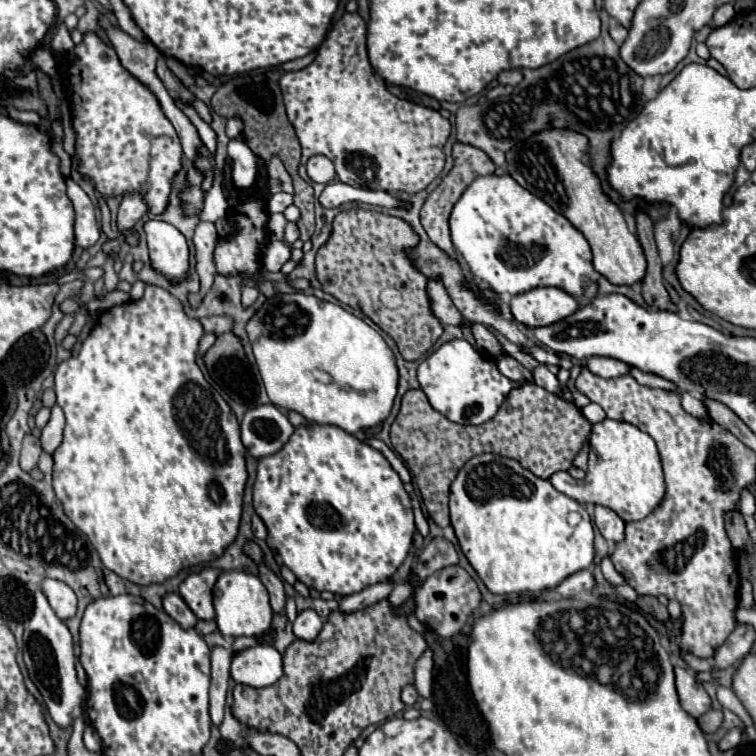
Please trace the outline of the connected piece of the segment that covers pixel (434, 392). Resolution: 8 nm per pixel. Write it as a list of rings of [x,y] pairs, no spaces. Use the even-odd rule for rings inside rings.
[[[455,339],[443,343],[437,351],[425,357],[417,369],[417,379],[425,391],[431,407],[443,413],[449,421],[459,425],[481,425],[501,409],[509,391],[521,387],[523,383],[507,379],[499,369],[493,357],[483,355],[467,341]]]

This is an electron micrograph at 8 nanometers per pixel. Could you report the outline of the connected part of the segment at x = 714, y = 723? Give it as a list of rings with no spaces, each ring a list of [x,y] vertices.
[[[711,709],[699,719],[699,727],[703,729],[703,733],[715,733],[721,725],[723,725],[723,711]]]

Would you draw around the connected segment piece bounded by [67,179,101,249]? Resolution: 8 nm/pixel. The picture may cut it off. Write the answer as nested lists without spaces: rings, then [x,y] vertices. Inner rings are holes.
[[[67,179],[67,195],[75,207],[75,245],[89,249],[101,237],[101,231],[95,219],[95,205],[73,179]]]

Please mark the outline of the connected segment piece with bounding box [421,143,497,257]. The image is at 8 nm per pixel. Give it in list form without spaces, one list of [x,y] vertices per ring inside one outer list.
[[[455,143],[453,147],[453,159],[455,159],[455,165],[453,169],[441,179],[441,183],[437,185],[437,189],[427,197],[423,209],[421,209],[421,223],[429,235],[429,239],[439,245],[441,249],[445,249],[449,255],[455,257],[455,249],[451,245],[451,235],[449,235],[449,213],[453,209],[453,205],[457,203],[457,199],[463,195],[463,191],[471,185],[471,181],[475,177],[481,177],[481,175],[493,175],[495,173],[495,163],[489,159],[489,155],[485,155],[481,149],[477,147],[471,147],[471,145],[465,145],[465,143]]]

